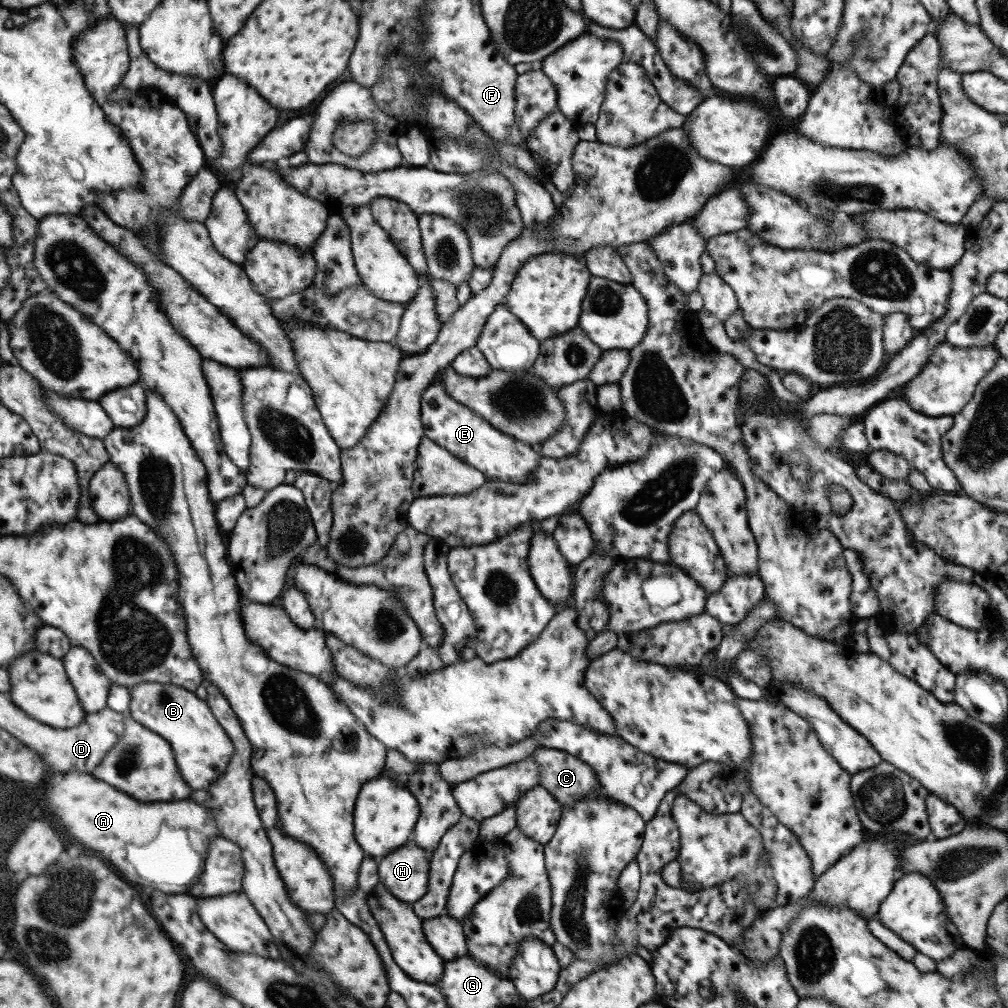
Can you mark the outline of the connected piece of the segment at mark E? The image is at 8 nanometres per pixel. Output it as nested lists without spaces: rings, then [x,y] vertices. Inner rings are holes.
[[[431,384],[421,394],[420,424],[425,437],[484,474],[486,480],[525,484],[528,474],[538,467],[537,453],[531,445],[492,428],[470,408],[451,399],[441,384]]]

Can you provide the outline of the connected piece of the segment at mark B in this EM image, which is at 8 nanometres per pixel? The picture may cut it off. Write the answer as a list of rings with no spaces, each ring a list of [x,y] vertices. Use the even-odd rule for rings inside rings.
[[[137,683],[128,691],[129,716],[170,744],[177,770],[191,790],[208,787],[210,782],[223,774],[234,748],[204,700],[172,684]]]

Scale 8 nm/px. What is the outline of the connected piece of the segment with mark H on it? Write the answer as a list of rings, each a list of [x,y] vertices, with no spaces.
[[[411,842],[402,845],[378,860],[378,882],[399,901],[416,902],[426,891],[430,858],[429,853]]]

